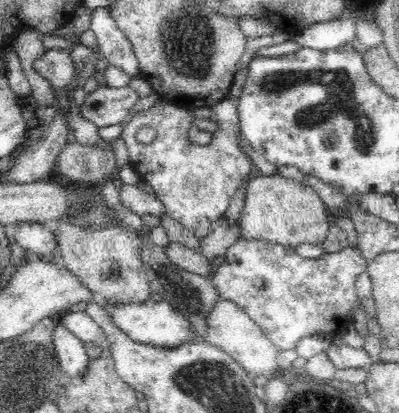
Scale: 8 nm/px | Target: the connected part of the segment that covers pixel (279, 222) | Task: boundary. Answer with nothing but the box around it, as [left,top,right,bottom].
[238,174,329,248]

